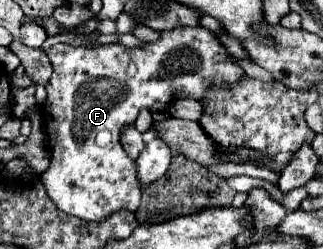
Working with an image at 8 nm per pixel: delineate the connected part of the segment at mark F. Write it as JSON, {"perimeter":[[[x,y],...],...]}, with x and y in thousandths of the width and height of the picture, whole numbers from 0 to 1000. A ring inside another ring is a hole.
{"perimeter":[[[619,100],[495,124],[489,165],[452,165],[440,189],[421,197],[390,197],[378,173],[285,173],[248,189],[173,173],[142,205],[142,221],[167,269],[161,317],[142,341],[149,398],[130,430],[130,454],[142,462],[136,518],[155,566],[155,671],[136,703],[124,703],[124,719],[180,839],[260,888],[316,888],[353,847],[396,839],[415,855],[433,831],[440,743],[427,727],[421,647],[409,647],[372,582],[372,542],[396,502],[415,502],[440,438],[471,438],[477,414],[526,422],[551,398],[625,406],[650,357],[718,349],[762,309],[755,277],[675,165],[675,141]],[[440,205],[458,213],[433,237]]]}

